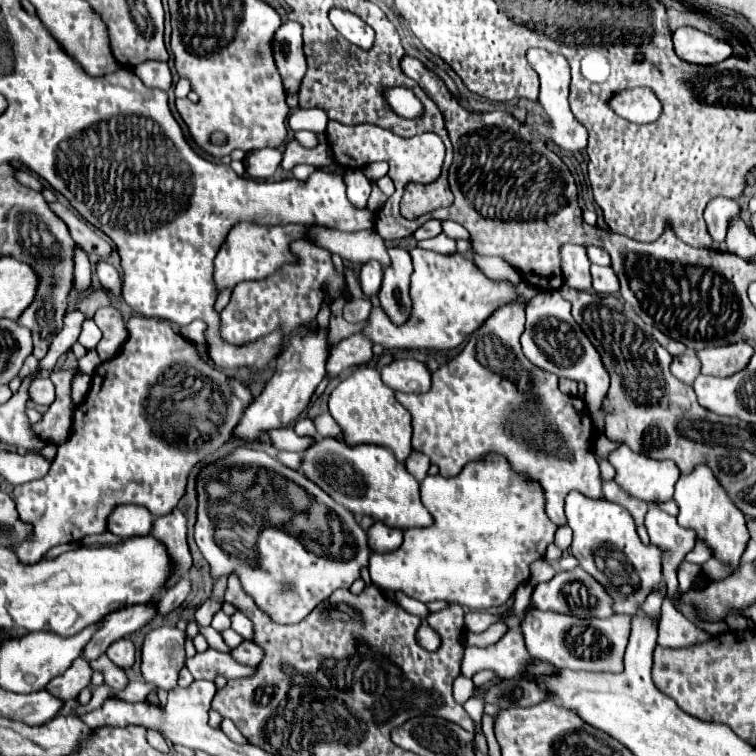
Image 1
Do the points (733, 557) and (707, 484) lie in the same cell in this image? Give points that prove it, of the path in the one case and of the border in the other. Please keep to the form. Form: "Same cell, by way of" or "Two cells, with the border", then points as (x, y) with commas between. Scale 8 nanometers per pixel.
Same cell, by way of (723, 541), (709, 524)

